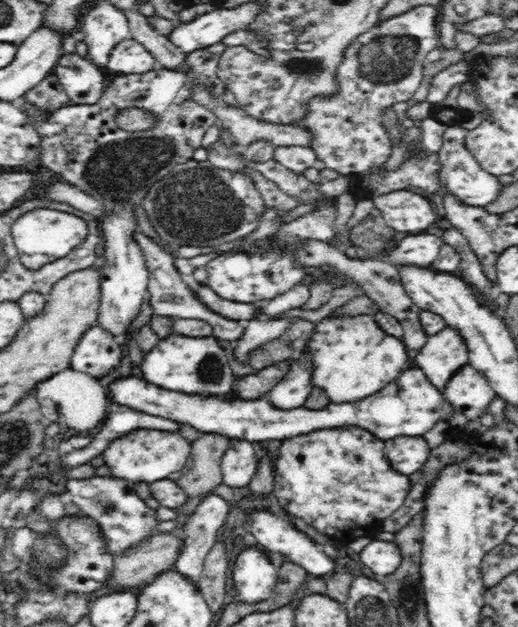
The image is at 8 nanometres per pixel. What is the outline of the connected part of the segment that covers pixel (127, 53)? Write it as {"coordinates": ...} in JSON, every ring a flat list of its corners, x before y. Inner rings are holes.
{"coordinates":[[133,38,122,40,108,56,106,66,118,74,143,74,158,67,157,60]]}

